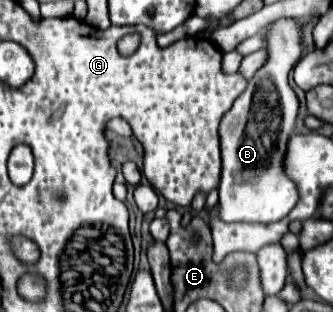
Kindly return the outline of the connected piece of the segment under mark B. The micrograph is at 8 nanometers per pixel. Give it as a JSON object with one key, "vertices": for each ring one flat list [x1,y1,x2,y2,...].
{"vertices":[[278,20,268,26,264,34,264,48,268,52,266,62,248,80,246,90,234,100,232,108,222,116,218,134,222,150,222,180,220,180,220,218,224,222,276,222,282,220,298,202,296,184,284,174,282,162,286,154,288,138,292,136,298,98,288,84,290,70,302,56,302,26,296,20]]}

